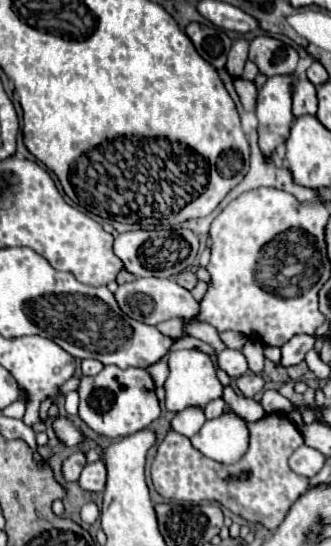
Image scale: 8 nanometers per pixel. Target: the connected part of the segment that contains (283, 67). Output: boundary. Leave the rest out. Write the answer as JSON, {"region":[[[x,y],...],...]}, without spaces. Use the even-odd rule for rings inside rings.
{"region":[[[258,35],[250,41],[250,61],[254,61],[268,77],[288,75],[296,71],[298,51],[290,45],[284,45],[280,39]]]}

